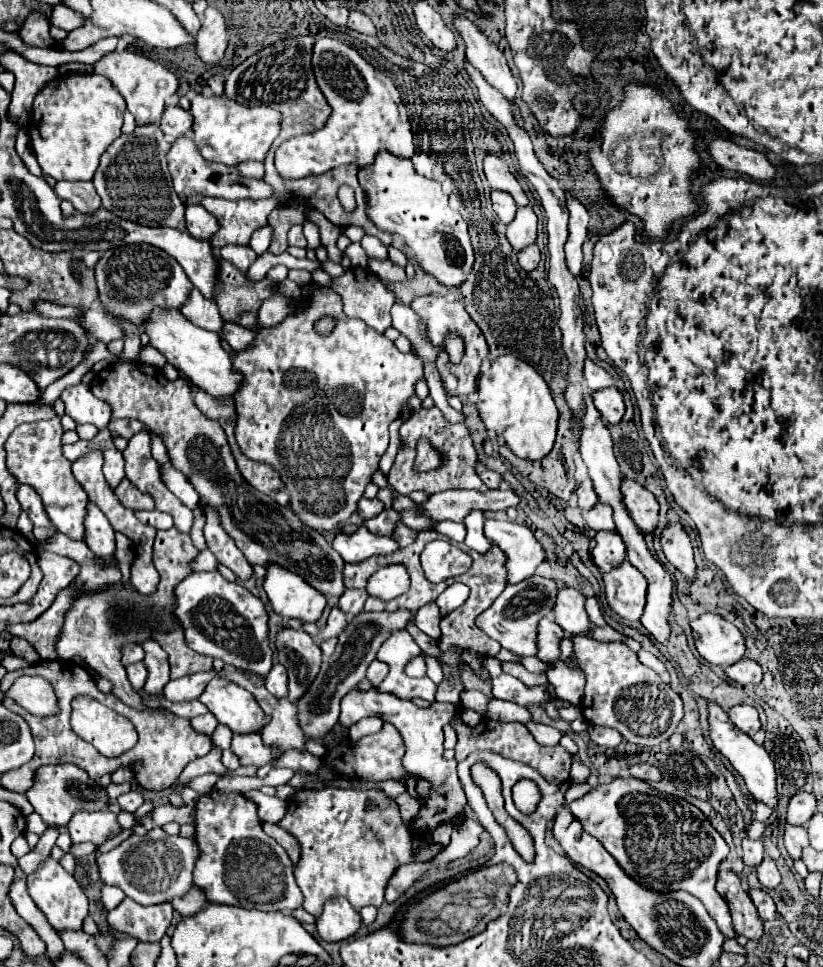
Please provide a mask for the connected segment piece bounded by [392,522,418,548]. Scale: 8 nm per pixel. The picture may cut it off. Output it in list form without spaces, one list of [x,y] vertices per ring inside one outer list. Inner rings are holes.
[[[402,522],[400,524],[396,524],[396,528],[394,528],[394,542],[398,542],[400,544],[400,548],[404,548],[404,546],[408,546],[410,542],[414,542],[414,538],[416,538],[416,530],[412,530],[412,528],[408,528],[408,526],[404,526]]]

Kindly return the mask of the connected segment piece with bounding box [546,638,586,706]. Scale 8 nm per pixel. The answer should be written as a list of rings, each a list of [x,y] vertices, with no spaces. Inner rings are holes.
[[[568,638],[562,640],[562,656],[560,660],[556,660],[554,664],[548,666],[546,670],[546,676],[548,676],[548,682],[556,688],[556,696],[570,702],[570,704],[576,704],[580,706],[582,704],[582,696],[584,696],[584,676],[582,672],[578,670],[570,670],[564,660],[568,656],[572,656],[572,642]]]

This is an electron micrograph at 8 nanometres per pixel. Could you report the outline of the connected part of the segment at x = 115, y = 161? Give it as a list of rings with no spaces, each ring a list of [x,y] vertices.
[[[156,124],[138,126],[132,136],[122,134],[104,152],[100,166],[92,178],[96,192],[102,198],[102,206],[120,218],[142,226],[168,226],[176,230],[186,230],[186,205],[170,184],[170,172],[166,166],[168,150],[170,142],[166,142]]]

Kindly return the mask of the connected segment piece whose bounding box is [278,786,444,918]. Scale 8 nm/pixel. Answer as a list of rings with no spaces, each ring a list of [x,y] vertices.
[[[324,786],[322,790],[302,788],[288,798],[286,816],[278,822],[286,832],[290,832],[300,844],[300,860],[298,860],[298,886],[304,894],[304,910],[310,912],[314,918],[322,914],[322,906],[326,900],[342,896],[346,898],[356,912],[364,906],[376,906],[384,902],[384,890],[388,880],[395,873],[397,867],[412,862],[430,862],[434,860],[444,846],[442,844],[424,844],[414,848],[408,827],[400,815],[400,808],[394,799],[386,796],[384,790],[354,790],[354,788],[338,788],[338,786]]]

